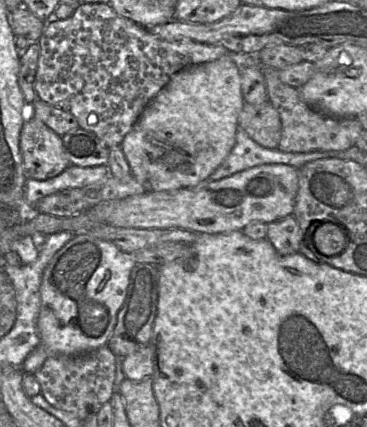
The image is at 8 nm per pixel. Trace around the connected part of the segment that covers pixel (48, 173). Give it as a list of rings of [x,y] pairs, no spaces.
[[[30,115],[21,130],[20,151],[27,178],[51,179],[71,166],[61,136]]]

